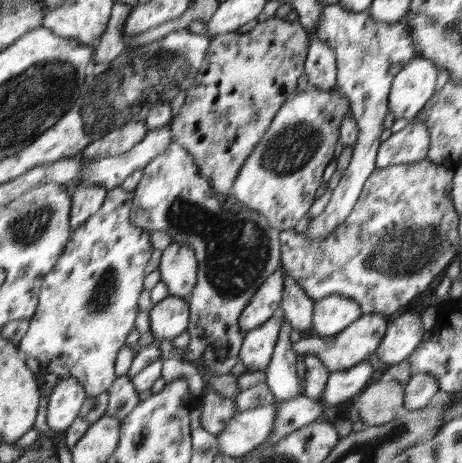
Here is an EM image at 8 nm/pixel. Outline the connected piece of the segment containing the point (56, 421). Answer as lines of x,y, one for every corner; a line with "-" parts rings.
75,378
52,380
52,393
47,405
47,425
55,432
65,432
75,421
81,405
84,405
84,384

